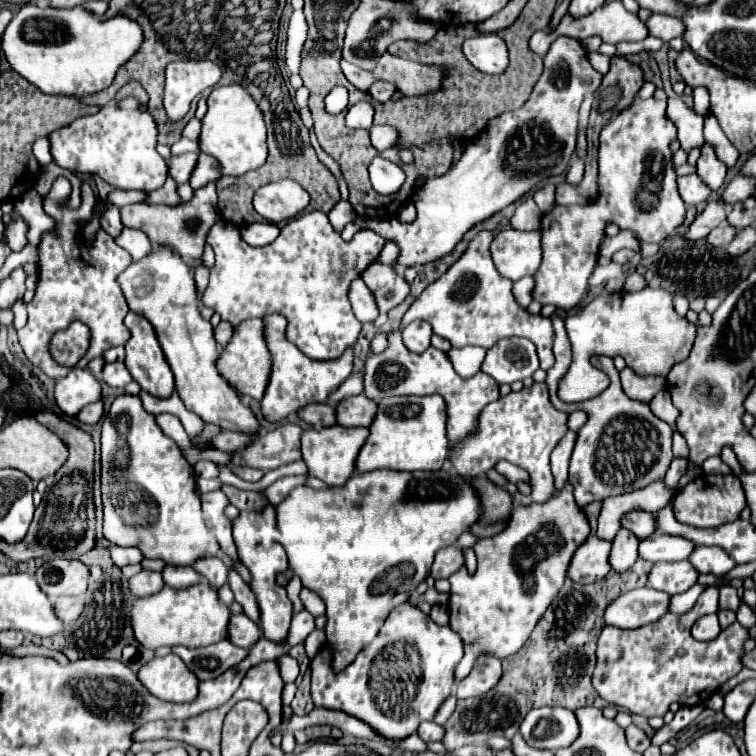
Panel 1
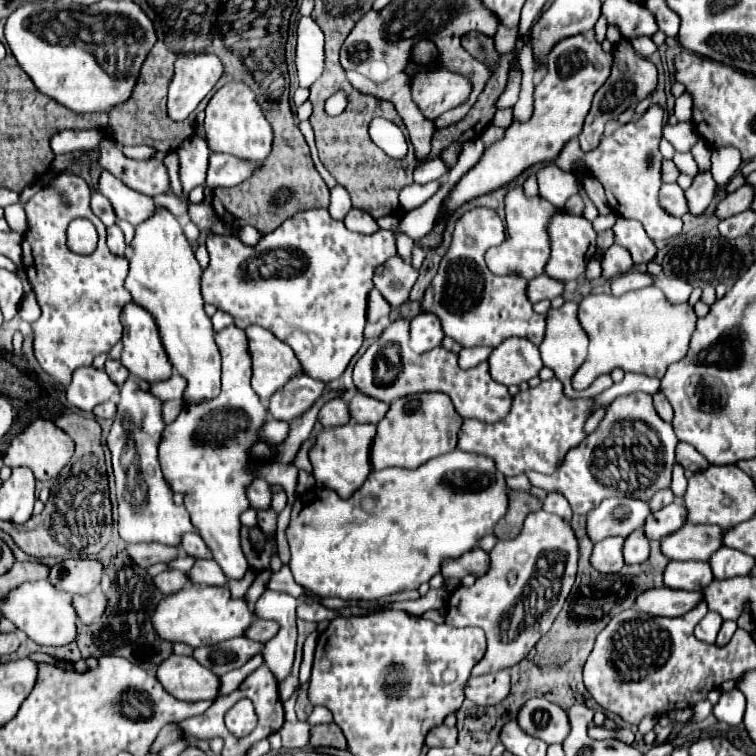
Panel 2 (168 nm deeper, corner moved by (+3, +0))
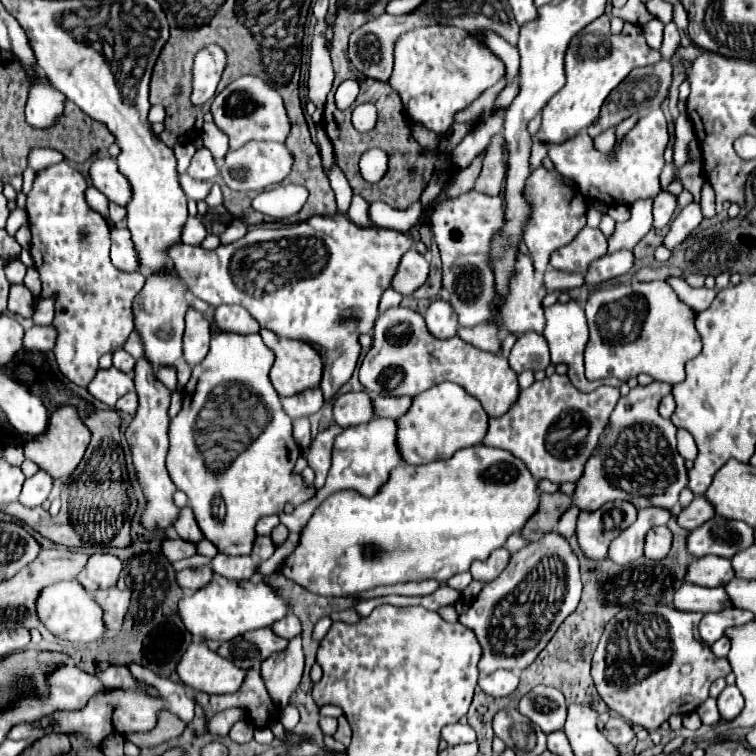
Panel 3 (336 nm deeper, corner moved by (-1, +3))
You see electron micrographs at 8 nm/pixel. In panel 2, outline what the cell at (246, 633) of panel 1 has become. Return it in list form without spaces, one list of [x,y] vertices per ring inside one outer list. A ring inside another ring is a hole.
[[[256,621],[248,631],[246,631],[246,637],[252,639],[252,641],[260,641],[260,643],[266,643],[270,641],[276,633],[278,633],[280,625],[276,625],[276,621]]]

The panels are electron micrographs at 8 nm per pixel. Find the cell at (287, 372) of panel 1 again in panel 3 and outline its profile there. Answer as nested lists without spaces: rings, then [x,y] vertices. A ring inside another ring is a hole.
[[[308,388],[304,394],[294,394],[292,398],[282,398],[282,408],[290,418],[302,418],[318,412],[322,406],[320,388]]]

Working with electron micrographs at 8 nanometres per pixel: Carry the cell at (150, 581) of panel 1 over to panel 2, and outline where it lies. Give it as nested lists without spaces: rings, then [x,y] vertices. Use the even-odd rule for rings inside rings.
[[[168,569],[166,573],[160,573],[158,577],[154,577],[154,583],[160,587],[164,595],[172,595],[188,585],[188,575],[176,569]]]

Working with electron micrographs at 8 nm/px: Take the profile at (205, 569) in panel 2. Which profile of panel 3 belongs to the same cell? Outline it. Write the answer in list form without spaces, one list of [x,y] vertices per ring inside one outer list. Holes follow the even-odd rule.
[[[216,554],[210,562],[214,574],[224,576],[228,580],[248,580],[256,574],[256,564],[258,560],[254,560],[252,556],[248,558],[232,558],[226,554]]]

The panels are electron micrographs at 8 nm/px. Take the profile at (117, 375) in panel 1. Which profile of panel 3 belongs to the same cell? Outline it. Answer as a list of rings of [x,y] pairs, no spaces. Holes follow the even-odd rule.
[[[116,350],[116,352],[114,352],[114,366],[116,366],[118,370],[122,370],[124,374],[132,374],[134,364],[136,364],[136,360],[134,360],[130,354],[126,354],[124,350]]]

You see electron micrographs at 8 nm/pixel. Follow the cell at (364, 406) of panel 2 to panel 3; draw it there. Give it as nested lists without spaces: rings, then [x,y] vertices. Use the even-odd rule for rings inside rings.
[[[374,396],[372,398],[372,408],[376,416],[382,418],[400,418],[400,414],[406,414],[412,398],[388,398],[388,396]]]

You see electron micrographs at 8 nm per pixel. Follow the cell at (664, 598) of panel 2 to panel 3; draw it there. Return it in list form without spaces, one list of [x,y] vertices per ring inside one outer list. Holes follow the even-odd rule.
[[[682,584],[680,590],[676,590],[672,606],[682,612],[720,612],[730,606],[728,596],[724,594],[724,588],[704,588],[696,584]]]

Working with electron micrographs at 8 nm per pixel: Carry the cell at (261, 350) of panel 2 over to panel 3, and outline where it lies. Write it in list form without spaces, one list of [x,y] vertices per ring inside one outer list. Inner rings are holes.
[[[266,328],[260,330],[260,336],[276,356],[270,370],[270,382],[280,398],[298,394],[320,384],[322,360],[312,346],[300,340],[280,338]]]

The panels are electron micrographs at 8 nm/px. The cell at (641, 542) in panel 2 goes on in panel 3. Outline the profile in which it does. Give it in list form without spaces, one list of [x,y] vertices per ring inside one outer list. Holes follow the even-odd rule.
[[[654,526],[646,534],[644,542],[644,558],[648,560],[662,560],[672,544],[672,534],[666,526]]]

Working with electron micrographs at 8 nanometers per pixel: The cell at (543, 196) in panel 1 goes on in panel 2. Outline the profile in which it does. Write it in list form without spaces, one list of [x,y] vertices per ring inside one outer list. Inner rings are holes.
[[[548,163],[538,167],[538,185],[540,185],[540,195],[558,209],[562,209],[572,195],[580,193],[582,179],[574,173],[562,171],[554,163]]]

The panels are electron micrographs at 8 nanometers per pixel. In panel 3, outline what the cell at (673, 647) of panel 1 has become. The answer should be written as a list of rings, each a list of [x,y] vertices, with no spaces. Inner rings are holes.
[[[648,604],[640,608],[620,610],[606,626],[600,644],[592,658],[592,678],[598,694],[610,710],[646,730],[656,730],[672,714],[690,714],[700,702],[708,698],[708,688],[716,678],[732,672],[728,658],[716,658],[710,646],[700,638],[698,624],[704,614],[678,612],[672,606]]]

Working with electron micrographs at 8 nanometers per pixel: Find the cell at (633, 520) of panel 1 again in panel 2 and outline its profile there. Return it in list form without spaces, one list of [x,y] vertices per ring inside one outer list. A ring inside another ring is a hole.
[[[672,503],[664,507],[662,511],[648,517],[644,525],[644,533],[648,535],[648,539],[662,539],[662,537],[672,535],[682,525],[686,525],[686,509],[684,505]]]

